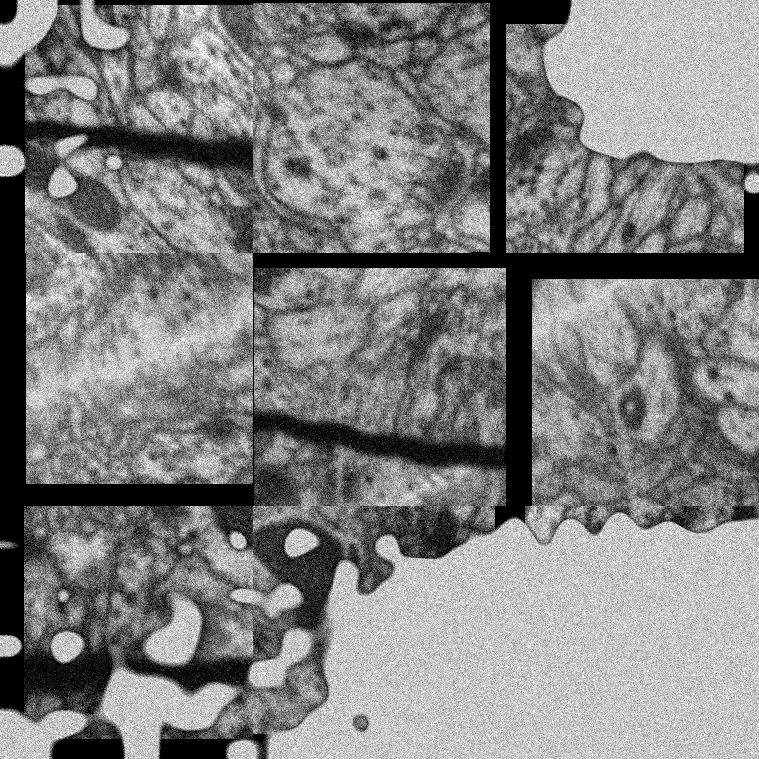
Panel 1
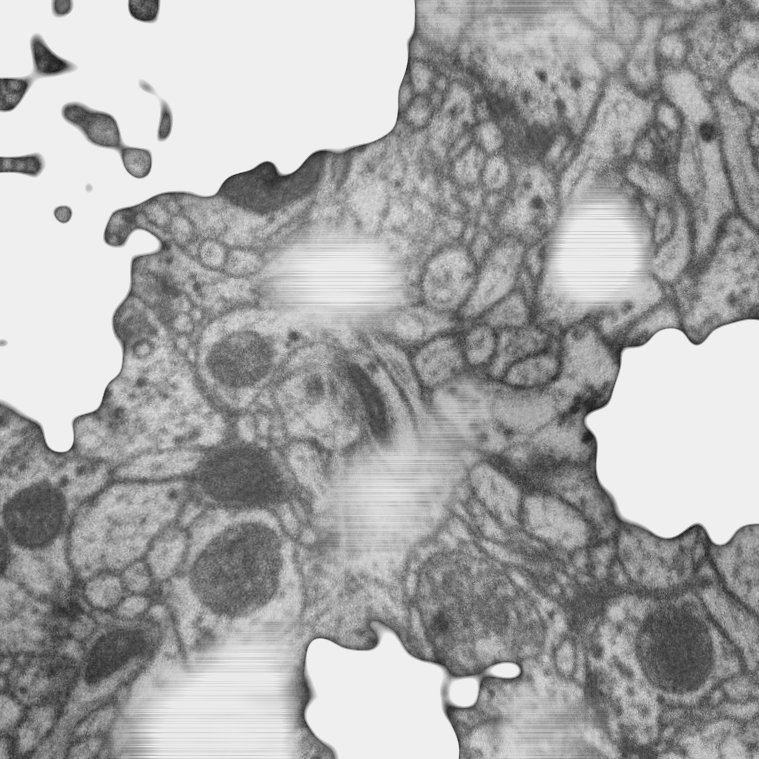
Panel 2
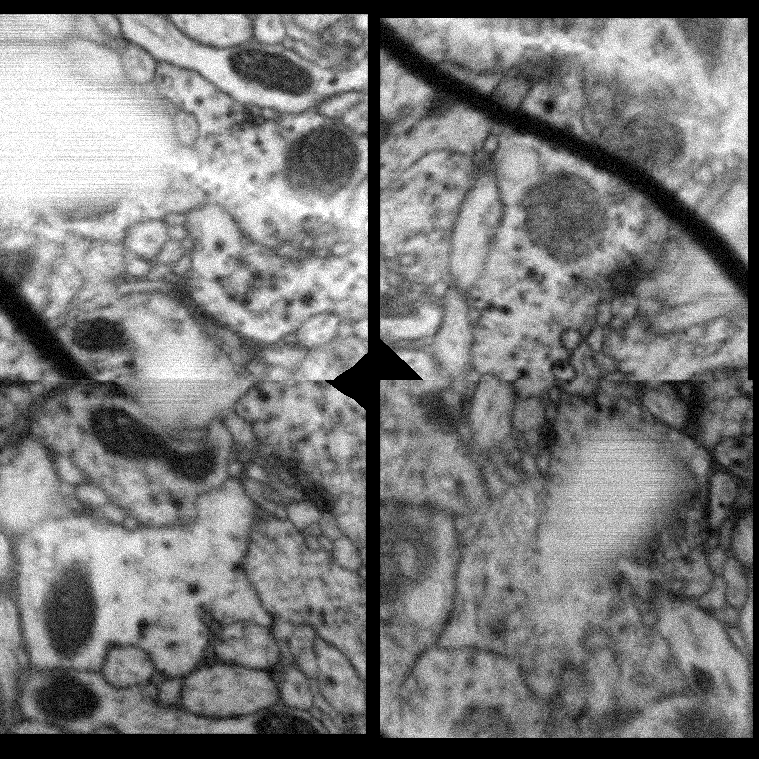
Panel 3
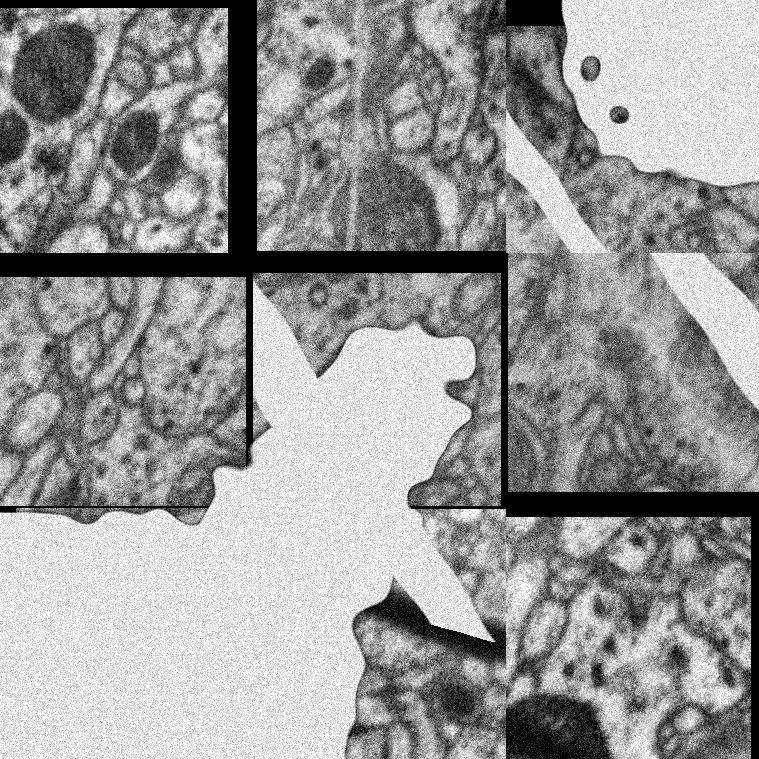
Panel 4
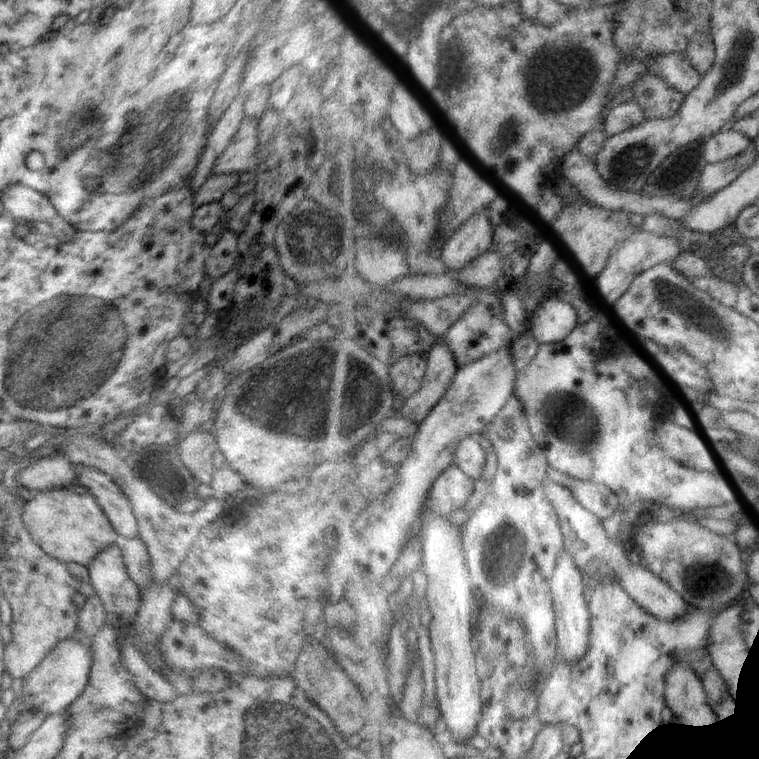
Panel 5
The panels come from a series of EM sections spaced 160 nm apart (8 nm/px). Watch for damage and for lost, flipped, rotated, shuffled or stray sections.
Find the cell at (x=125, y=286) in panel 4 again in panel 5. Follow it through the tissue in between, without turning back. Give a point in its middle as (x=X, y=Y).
(x=111, y=502)

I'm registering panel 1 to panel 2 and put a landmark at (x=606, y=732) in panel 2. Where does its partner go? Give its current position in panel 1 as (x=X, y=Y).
(x=110, y=544)

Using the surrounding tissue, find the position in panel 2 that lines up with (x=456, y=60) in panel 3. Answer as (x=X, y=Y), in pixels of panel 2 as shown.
(x=142, y=541)

